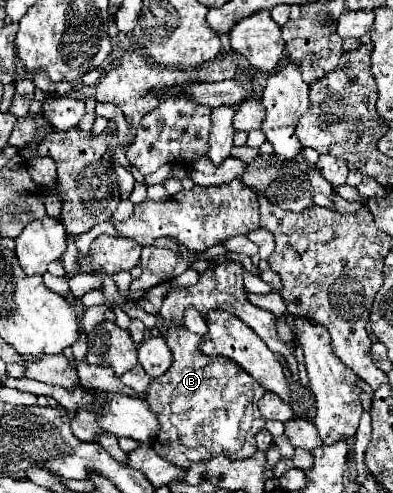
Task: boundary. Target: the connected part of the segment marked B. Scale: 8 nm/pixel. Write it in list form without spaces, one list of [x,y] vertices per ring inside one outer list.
[[[161,319],[159,323],[161,335],[167,341],[171,353],[173,353],[173,365],[157,379],[151,381],[147,389],[147,403],[153,405],[153,409],[159,413],[161,429],[157,433],[157,439],[153,441],[153,447],[159,455],[167,457],[171,463],[179,467],[189,467],[191,461],[205,461],[217,455],[229,455],[231,459],[247,459],[255,453],[255,433],[265,427],[265,417],[257,409],[257,401],[265,393],[265,389],[253,381],[237,363],[225,357],[207,357],[201,353],[199,343],[201,337],[187,331],[183,325],[175,325],[173,321]]]

